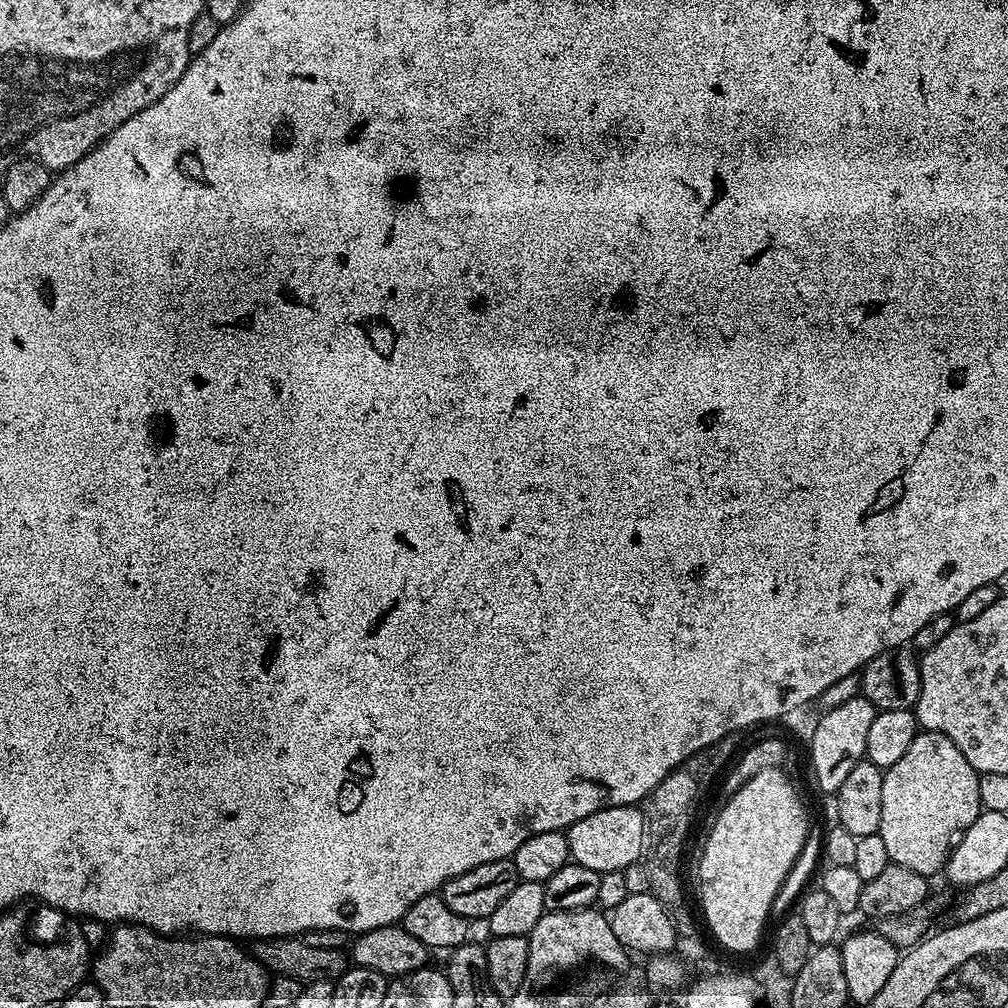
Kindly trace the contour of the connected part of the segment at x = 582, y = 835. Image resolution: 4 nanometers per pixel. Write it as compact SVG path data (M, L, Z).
M623 804L613 808L603 808L594 814L586 814L578 822L574 822L566 829L570 857L575 863L590 866L595 872L623 872L626 866L637 863L646 851L646 821L644 813L639 807Z

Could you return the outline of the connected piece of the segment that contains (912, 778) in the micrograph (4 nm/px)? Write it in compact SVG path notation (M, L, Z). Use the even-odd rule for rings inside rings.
M917 731L914 742L906 749L906 754L894 762L894 766L883 769L882 778L882 822L880 837L886 846L886 854L890 854L892 863L906 866L918 874L932 878L935 872L945 871L952 849L962 842L962 834L974 826L982 811L978 798L978 782L981 773L966 762L966 754L937 732Z

